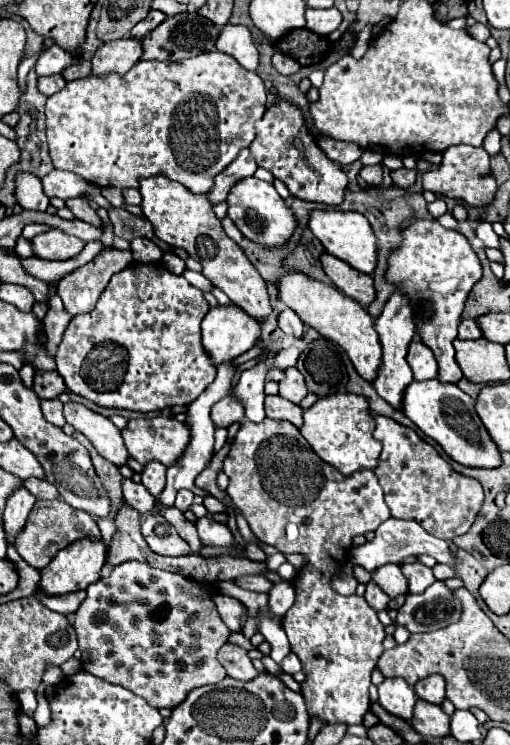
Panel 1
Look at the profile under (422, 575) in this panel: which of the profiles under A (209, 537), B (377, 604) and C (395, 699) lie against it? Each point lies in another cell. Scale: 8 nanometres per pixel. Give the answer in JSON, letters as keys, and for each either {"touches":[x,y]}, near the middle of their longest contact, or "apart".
{"A":"apart","B":"apart","C":"apart"}

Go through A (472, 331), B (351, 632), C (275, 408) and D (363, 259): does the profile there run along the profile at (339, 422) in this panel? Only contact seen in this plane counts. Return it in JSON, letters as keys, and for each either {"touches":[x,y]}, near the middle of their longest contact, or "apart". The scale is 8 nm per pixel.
{"A":"apart","B":{"touches":[328,462]},"C":{"touches":[302,419]},"D":"apart"}

